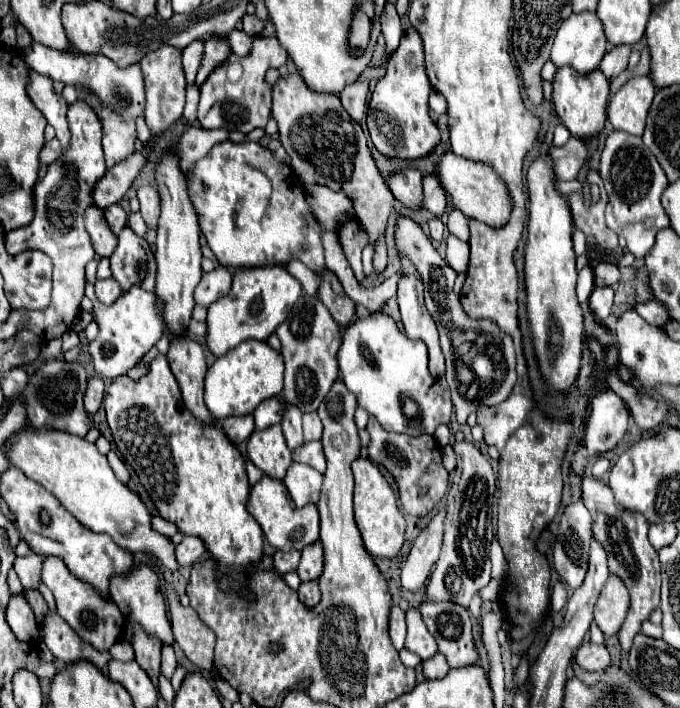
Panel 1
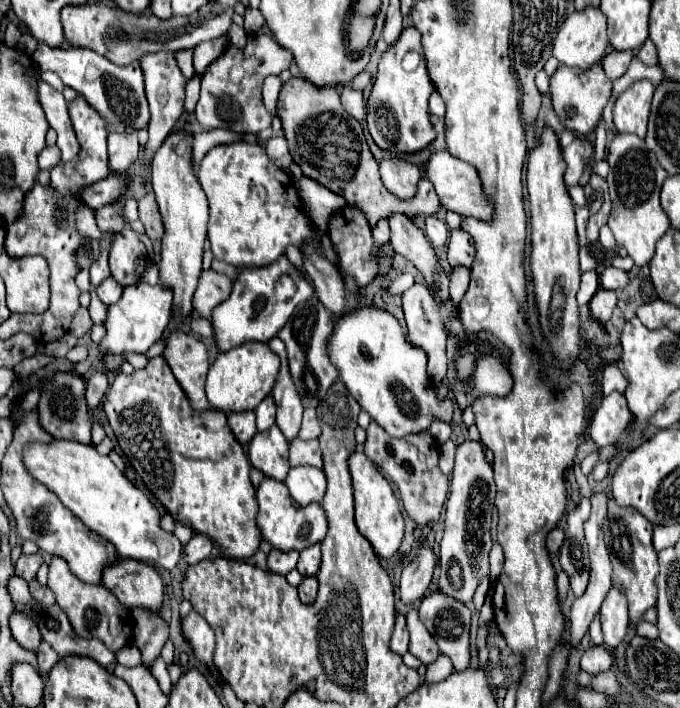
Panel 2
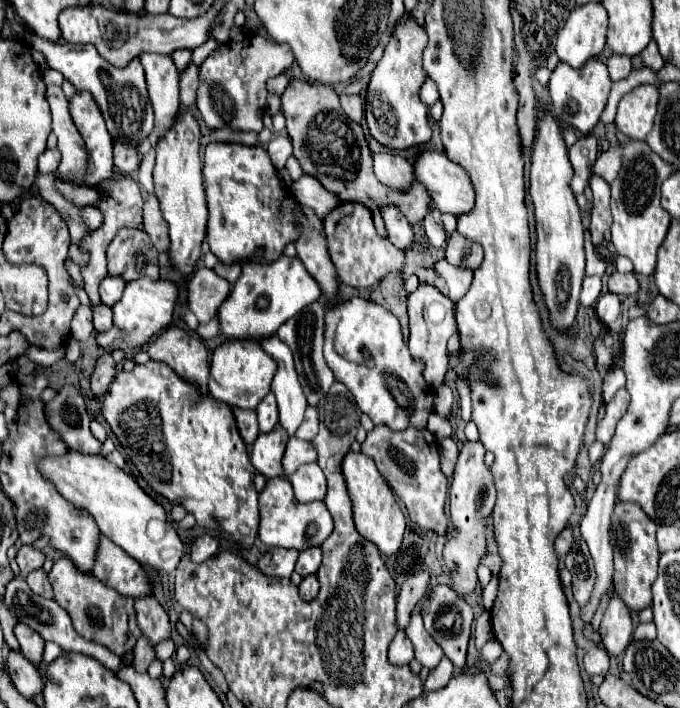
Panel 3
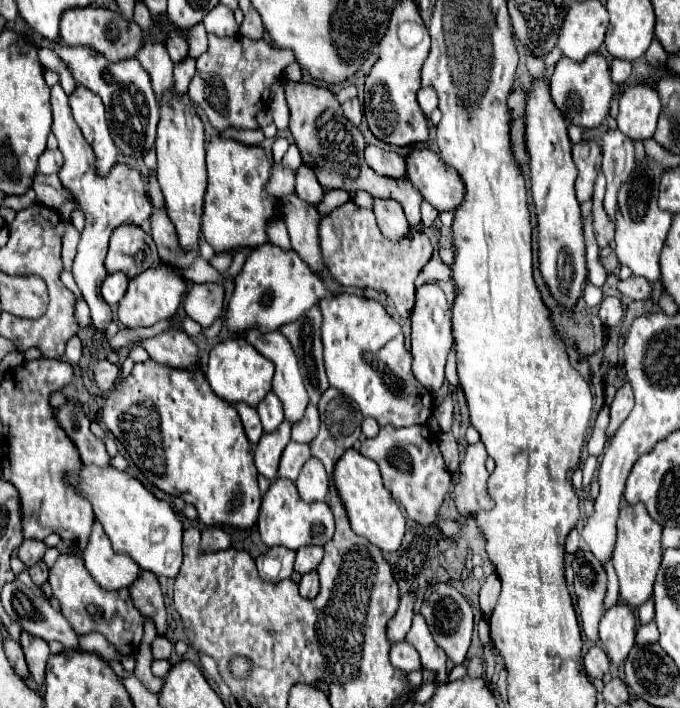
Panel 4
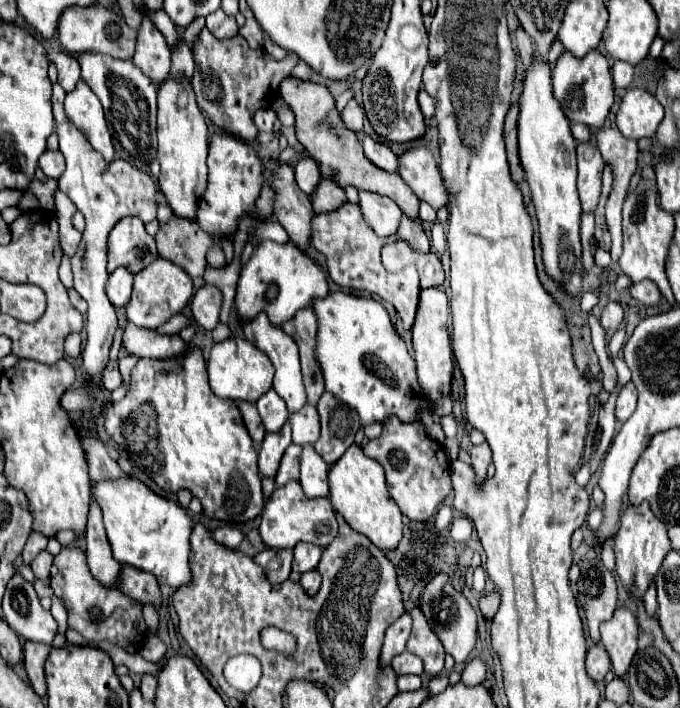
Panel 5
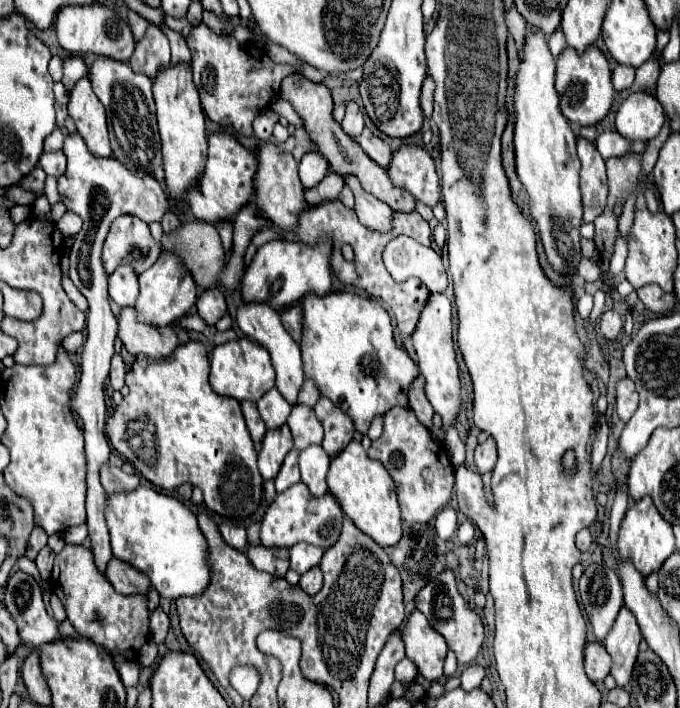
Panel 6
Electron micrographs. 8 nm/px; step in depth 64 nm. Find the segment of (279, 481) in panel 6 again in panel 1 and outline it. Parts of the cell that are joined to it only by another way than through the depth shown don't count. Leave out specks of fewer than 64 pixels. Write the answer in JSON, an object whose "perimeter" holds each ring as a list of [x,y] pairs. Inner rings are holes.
{"perimeter":[[[320,442],[304,444],[304,448],[300,448],[300,452],[294,452],[294,462],[304,462],[304,464],[316,468],[318,472],[324,472],[326,470],[326,458],[322,452],[322,444]]]}

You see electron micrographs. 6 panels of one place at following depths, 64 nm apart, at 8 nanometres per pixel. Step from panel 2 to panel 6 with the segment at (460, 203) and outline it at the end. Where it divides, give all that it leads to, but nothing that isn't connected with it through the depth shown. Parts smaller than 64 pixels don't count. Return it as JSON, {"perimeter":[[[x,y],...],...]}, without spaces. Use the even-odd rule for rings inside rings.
{"perimeter":[[[402,146],[392,156],[392,168],[388,168],[392,182],[406,188],[416,200],[434,208],[440,200],[440,180],[434,160],[428,150],[420,146]]]}

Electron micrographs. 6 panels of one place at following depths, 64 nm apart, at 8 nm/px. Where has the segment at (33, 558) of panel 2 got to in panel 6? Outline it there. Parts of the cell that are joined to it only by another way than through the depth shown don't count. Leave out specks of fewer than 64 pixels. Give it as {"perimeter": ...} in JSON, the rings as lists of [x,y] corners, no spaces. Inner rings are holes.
{"perimeter":[[[34,528],[30,534],[30,542],[28,542],[28,550],[26,550],[26,558],[34,560],[36,554],[46,546],[48,536],[42,532],[42,528]]]}

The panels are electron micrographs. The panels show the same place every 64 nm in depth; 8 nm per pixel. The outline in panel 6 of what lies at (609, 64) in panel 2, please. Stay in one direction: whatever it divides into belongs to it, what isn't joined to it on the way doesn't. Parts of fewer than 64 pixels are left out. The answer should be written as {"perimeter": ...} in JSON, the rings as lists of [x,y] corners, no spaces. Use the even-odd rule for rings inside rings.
{"perimeter":[[[618,64],[614,70],[612,70],[612,82],[614,82],[614,88],[620,92],[620,90],[628,90],[634,82],[634,68],[632,66],[622,66]]]}

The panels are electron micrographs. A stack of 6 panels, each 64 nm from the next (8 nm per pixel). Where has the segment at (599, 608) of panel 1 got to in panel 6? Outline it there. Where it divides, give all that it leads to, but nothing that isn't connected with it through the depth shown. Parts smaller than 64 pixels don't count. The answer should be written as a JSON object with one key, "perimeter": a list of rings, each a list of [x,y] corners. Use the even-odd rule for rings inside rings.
{"perimeter":[[[622,606],[614,626],[610,628],[610,632],[604,638],[604,646],[606,646],[608,654],[612,656],[610,674],[614,676],[618,686],[626,686],[630,682],[640,640],[642,640],[642,636],[640,636],[636,618],[632,616],[632,612],[626,606]]]}

